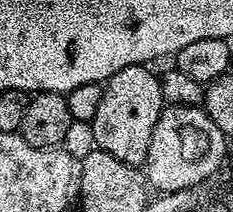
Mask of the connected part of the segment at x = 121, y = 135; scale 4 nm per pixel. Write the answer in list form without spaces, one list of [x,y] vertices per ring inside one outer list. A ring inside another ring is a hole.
[[[144,64],[124,66],[124,70],[112,74],[105,81],[100,106],[92,121],[97,151],[112,154],[112,158],[120,158],[120,162],[145,165],[148,146],[152,143],[152,130],[156,130],[156,122],[164,107],[162,82],[159,73],[152,69]]]

